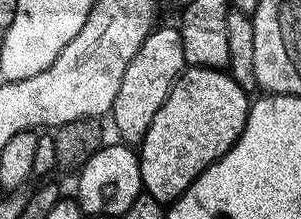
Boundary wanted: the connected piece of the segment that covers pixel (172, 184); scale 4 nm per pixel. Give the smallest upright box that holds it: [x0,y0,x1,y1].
[138,68,249,203]

